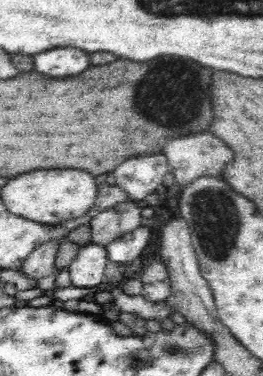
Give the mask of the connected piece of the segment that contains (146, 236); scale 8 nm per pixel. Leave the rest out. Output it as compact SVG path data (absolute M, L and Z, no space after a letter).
M139 226L116 241L111 241L105 248L108 252L109 261L130 264L142 255L150 241L151 228Z

